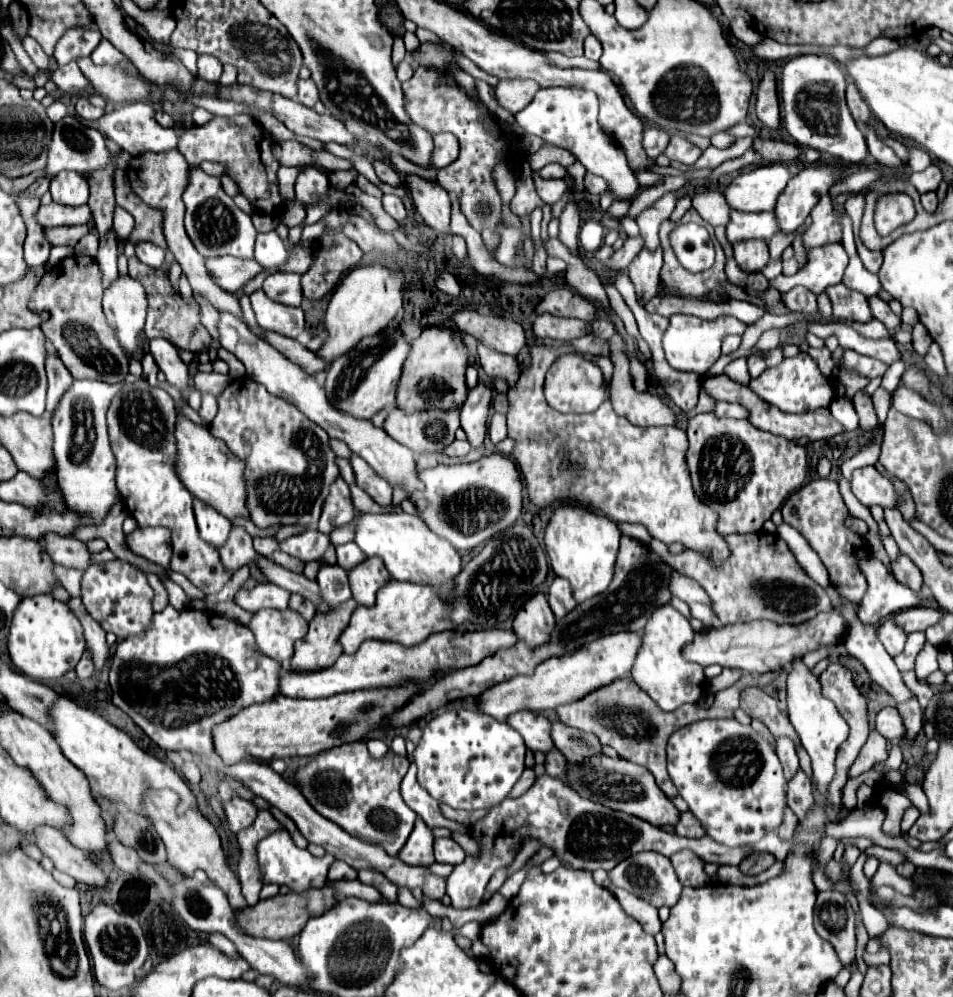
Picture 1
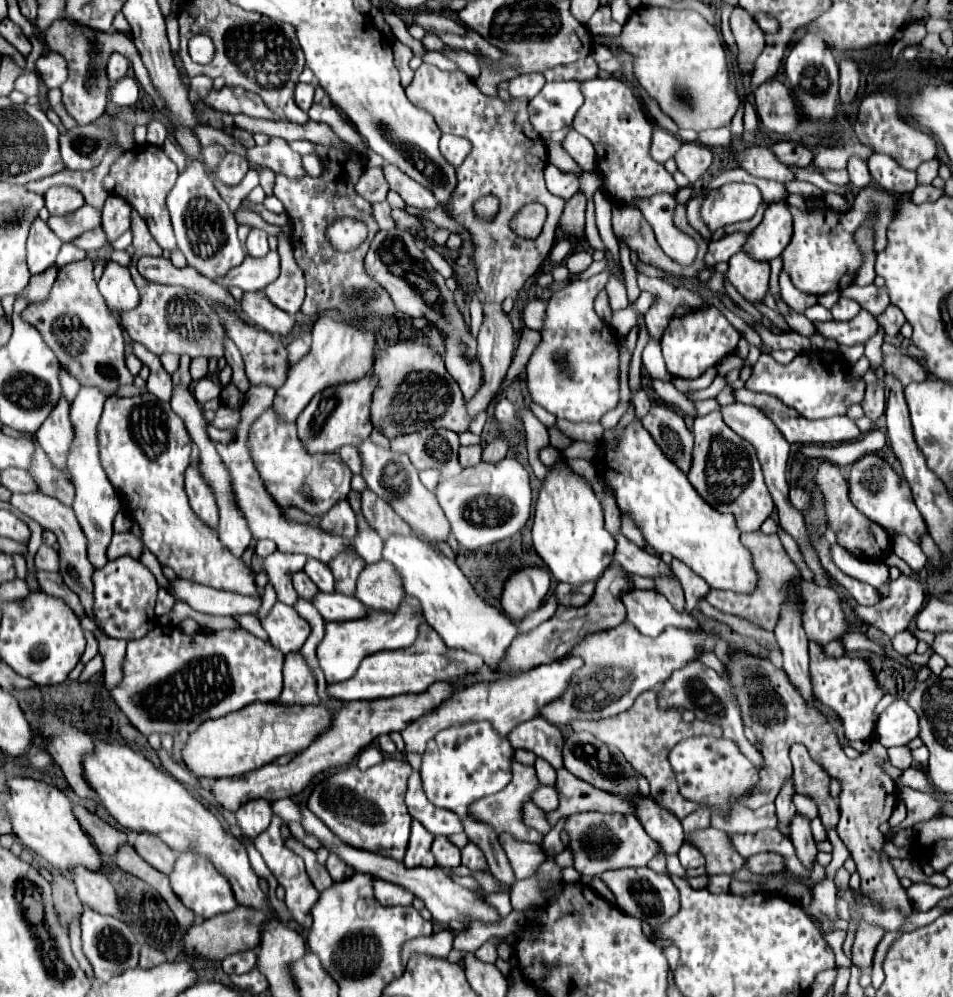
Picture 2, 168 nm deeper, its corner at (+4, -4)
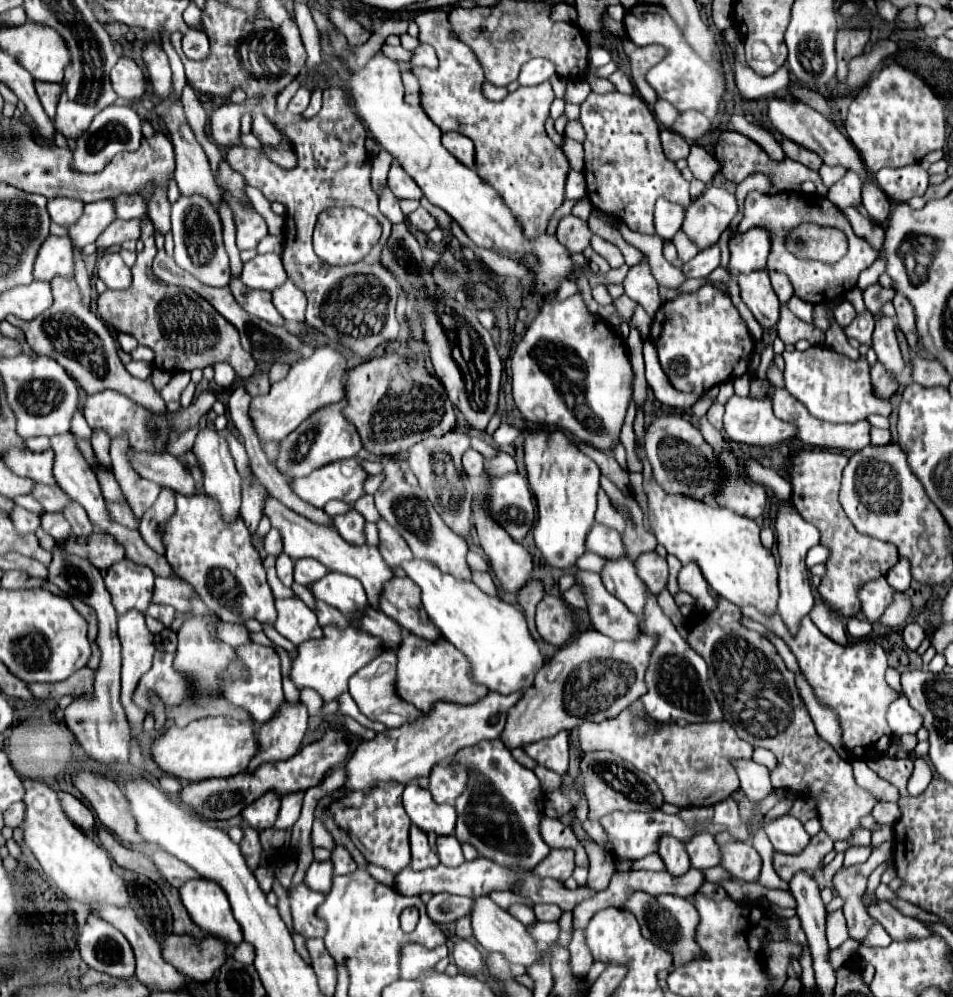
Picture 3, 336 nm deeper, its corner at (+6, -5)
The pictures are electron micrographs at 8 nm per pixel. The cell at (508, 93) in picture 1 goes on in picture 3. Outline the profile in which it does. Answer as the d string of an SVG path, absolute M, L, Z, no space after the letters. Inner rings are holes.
M531 59L521 67L519 83L521 85L539 85L555 75L555 65L549 59Z

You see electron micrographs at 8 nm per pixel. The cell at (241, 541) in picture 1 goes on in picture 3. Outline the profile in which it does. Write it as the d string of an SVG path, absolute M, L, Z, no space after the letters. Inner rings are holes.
M201 429L193 449L203 467L205 493L217 497L223 517L233 521L241 507L241 477L229 453L229 443L217 431Z

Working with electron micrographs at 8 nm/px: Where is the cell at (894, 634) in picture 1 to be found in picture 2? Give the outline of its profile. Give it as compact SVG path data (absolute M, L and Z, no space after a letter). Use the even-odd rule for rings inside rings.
M903 630L903 632L899 632L899 634L895 634L895 636L891 638L891 646L893 646L893 650L895 650L897 654L907 656L907 654L913 654L913 652L915 652L917 640L915 640L907 630Z

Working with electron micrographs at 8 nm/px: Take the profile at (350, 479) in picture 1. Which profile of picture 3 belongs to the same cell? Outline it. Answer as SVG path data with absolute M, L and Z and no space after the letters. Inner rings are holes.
M365 495L365 497L361 497L353 507L359 509L359 513L363 513L363 517L365 517L367 521L371 521L371 523L377 523L379 517L381 517L381 515L377 513L377 509L375 509L373 495Z

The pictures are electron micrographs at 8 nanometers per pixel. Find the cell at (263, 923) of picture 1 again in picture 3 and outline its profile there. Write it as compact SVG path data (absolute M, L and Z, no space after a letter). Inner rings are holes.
M169 935L161 945L163 959L191 981L207 981L225 961L225 945L205 935L203 941L189 935Z

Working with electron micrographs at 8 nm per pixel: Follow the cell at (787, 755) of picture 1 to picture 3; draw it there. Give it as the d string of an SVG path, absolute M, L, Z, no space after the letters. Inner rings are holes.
M783 815L783 817L775 819L773 823L765 825L765 833L767 833L769 841L773 843L775 851L787 853L787 855L801 853L811 841L811 837L803 829L803 825L789 815Z

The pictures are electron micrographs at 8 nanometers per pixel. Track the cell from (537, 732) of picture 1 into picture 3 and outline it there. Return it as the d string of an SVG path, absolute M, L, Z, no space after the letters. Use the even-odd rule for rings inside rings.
M561 731L559 735L551 739L543 739L537 743L531 743L525 749L525 753L535 759L539 765L565 775L569 769L569 745L567 745L567 731Z

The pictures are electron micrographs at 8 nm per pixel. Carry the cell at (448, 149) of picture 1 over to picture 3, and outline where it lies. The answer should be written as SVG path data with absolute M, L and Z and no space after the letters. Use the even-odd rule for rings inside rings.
M451 131L451 133L443 133L441 137L443 141L443 147L455 157L459 159L463 165L467 167L473 167L475 165L475 151L473 151L473 141L457 131Z

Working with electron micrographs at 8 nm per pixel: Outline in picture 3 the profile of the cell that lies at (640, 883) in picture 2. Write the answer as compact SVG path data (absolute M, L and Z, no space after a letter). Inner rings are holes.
M639 891L627 899L627 909L637 917L639 925L641 925L641 935L645 939L649 939L651 943L657 943L663 949L669 949L669 953L673 955L673 967L681 967L681 965L685 965L691 959L701 955L701 947L695 941L697 925L699 925L699 913L683 897L667 895L667 893L653 897L653 895Z

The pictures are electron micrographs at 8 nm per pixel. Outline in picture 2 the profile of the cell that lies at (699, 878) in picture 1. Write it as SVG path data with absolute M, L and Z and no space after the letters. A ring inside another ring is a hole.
M683 844L679 850L679 860L683 868L699 868L705 864L705 858L701 856L701 852L697 852L697 848L689 848L689 844Z

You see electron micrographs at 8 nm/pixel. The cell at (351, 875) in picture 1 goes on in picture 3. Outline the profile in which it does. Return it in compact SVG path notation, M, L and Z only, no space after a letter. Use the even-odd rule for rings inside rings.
M343 845L335 847L335 851L331 853L331 859L335 865L335 875L347 875L347 873L353 873L357 869L357 863L353 861L351 853Z

